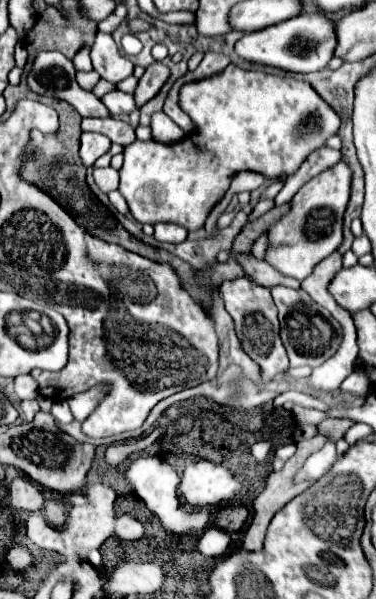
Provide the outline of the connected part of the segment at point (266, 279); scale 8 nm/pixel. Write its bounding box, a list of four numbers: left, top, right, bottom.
[237,255,299,289]

